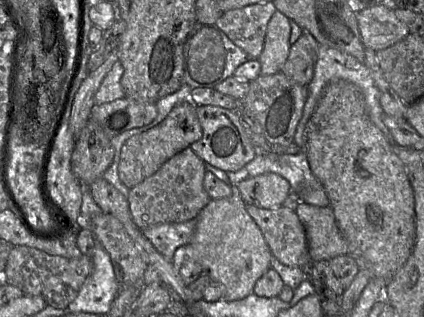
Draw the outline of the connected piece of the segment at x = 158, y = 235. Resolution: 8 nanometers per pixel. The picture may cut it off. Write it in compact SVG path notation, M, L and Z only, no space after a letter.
M196 218L186 222L162 223L142 230L143 235L159 253L172 261L175 250L190 242L195 232Z

